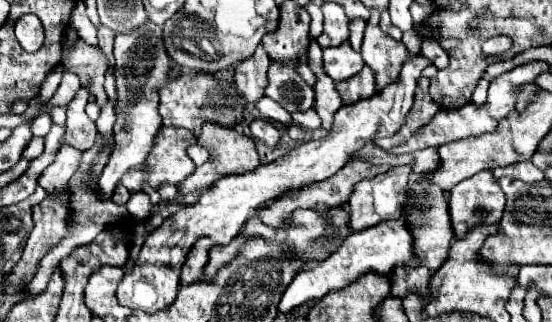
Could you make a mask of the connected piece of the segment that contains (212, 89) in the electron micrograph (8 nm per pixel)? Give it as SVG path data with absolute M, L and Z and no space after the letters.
M179 76L169 80L169 86L159 90L159 114L163 118L163 126L187 128L191 132L201 130L201 120L209 118L211 122L221 122L223 126L237 126L243 118L245 100L243 96L229 84L227 80L215 80L213 76Z

